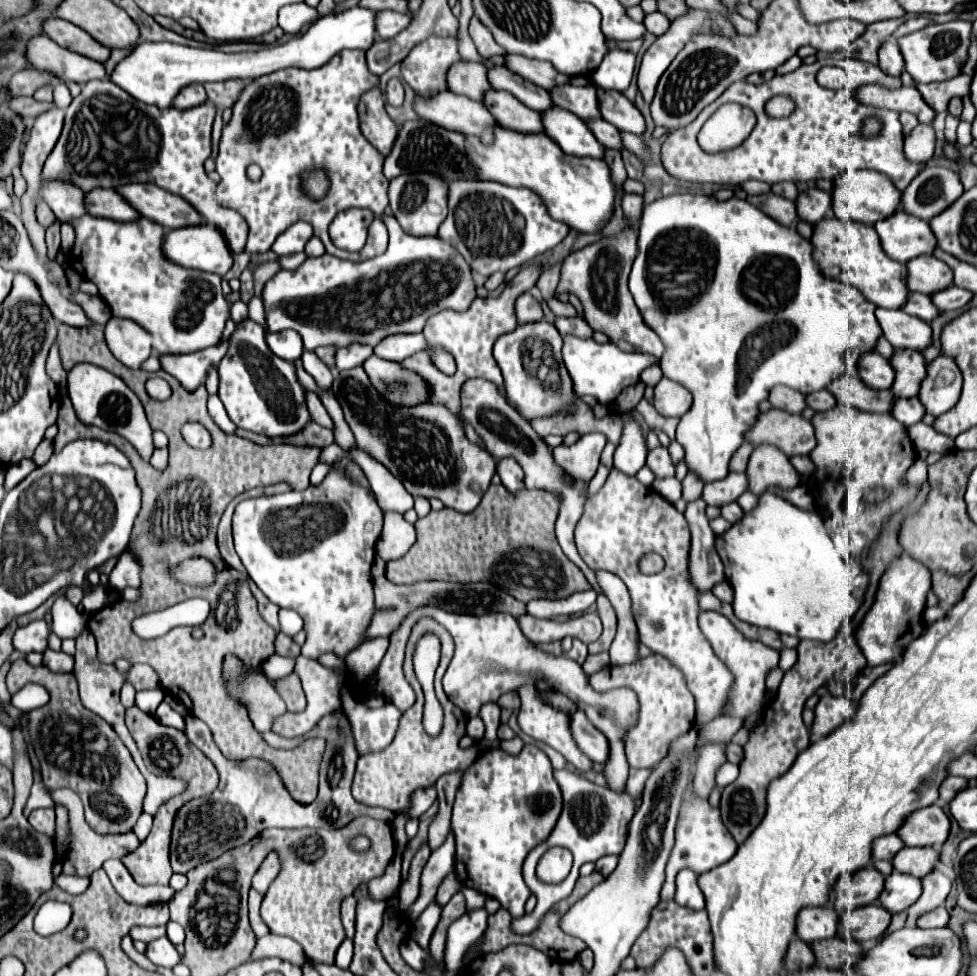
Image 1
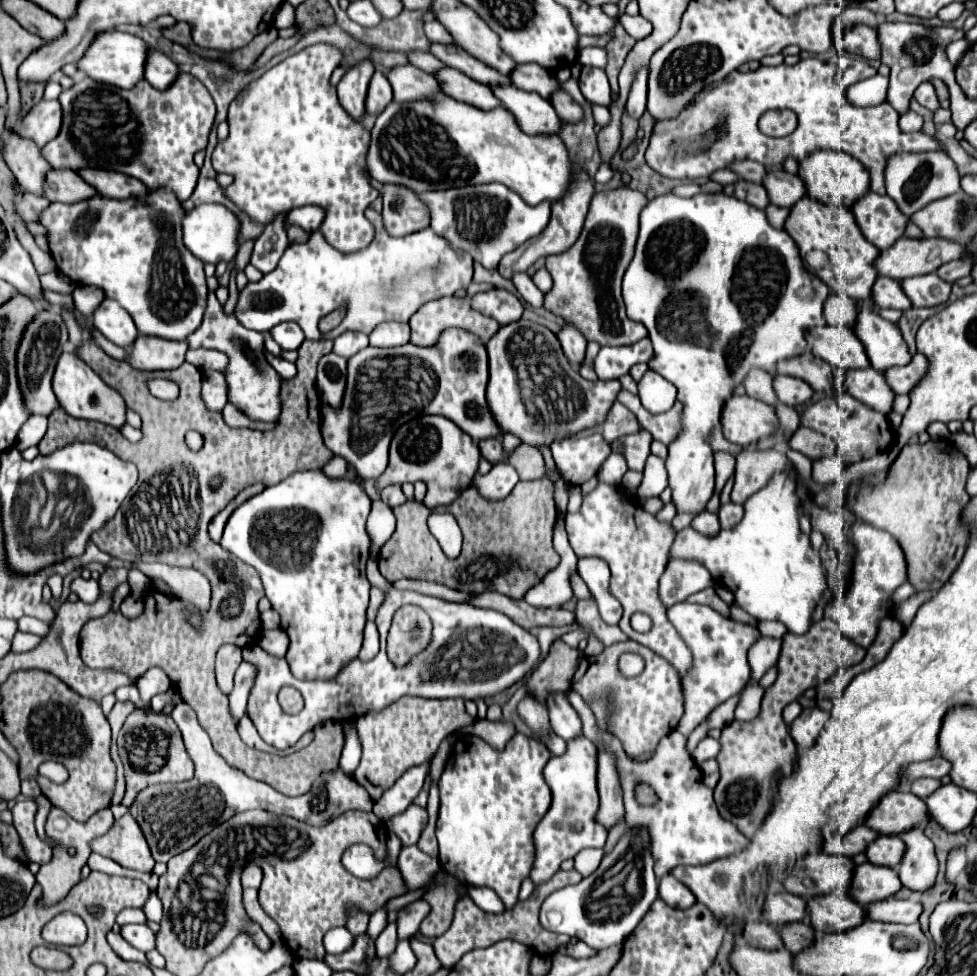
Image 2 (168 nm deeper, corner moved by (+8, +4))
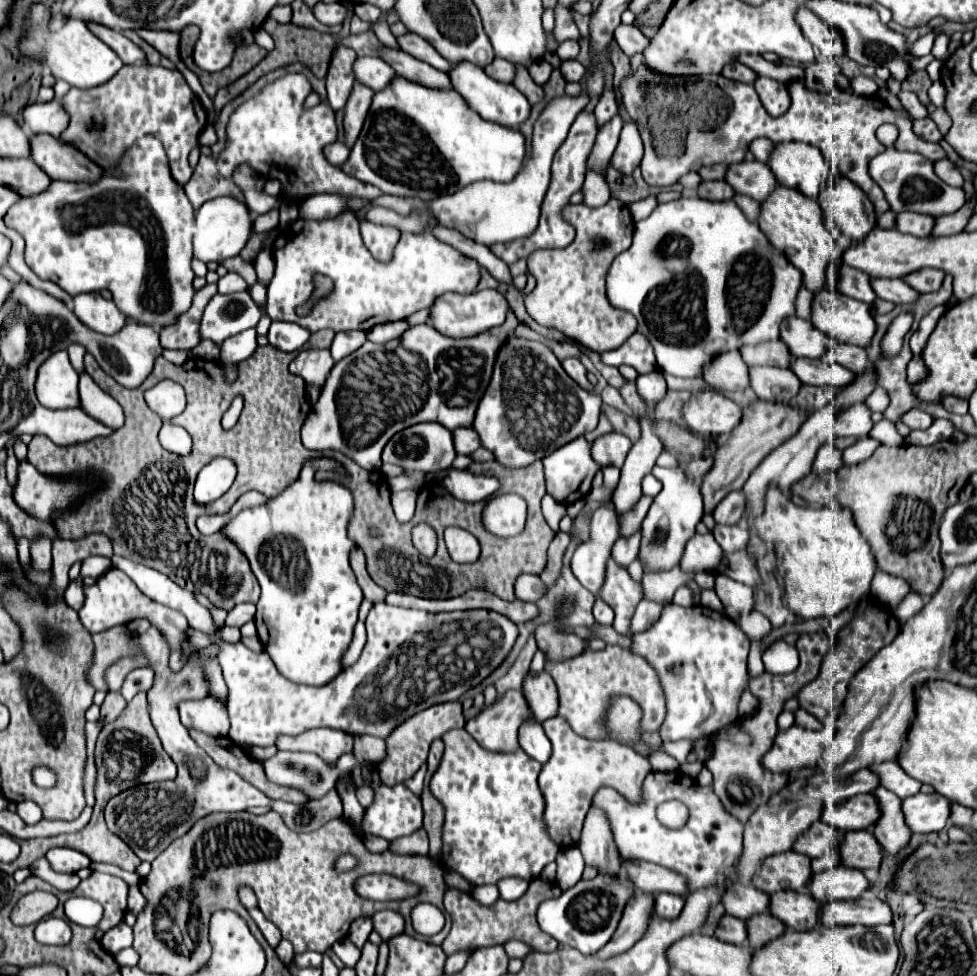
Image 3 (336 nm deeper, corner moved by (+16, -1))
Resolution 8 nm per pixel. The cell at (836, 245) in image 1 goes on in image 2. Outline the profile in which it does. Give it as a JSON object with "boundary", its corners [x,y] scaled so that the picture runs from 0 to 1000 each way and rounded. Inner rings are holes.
{"boundary":[[[823,201],[809,213],[802,236],[815,246],[821,262],[825,262],[829,256],[841,256],[847,260],[847,270],[839,277],[833,277],[833,281],[843,287],[854,301],[868,301],[874,307],[893,305],[893,291],[899,283],[899,279],[893,275],[893,268],[899,262],[899,256],[884,244],[868,213],[852,213],[839,209],[839,205]]]}

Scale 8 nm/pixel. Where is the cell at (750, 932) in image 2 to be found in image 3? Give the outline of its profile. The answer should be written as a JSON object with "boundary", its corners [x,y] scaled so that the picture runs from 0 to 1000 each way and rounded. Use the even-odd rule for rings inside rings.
{"boundary":[[[741,938],[735,946],[735,952],[733,952],[733,960],[737,964],[743,964],[743,966],[749,966],[749,968],[762,968],[766,964],[766,956],[764,956],[764,946],[753,942],[753,940],[747,940],[747,938]]]}

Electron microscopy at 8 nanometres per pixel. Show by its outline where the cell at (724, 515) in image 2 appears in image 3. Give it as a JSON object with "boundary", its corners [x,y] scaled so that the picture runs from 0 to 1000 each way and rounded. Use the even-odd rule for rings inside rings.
{"boundary":[[[753,536],[753,538],[731,538],[729,546],[731,546],[735,558],[743,567],[759,563],[766,556],[766,542],[757,536]]]}

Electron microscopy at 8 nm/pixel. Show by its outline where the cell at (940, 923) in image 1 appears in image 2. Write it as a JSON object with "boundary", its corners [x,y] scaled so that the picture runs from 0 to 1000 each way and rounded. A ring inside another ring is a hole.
{"boundary":[[[909,920],[909,922],[903,922],[903,924],[890,926],[886,930],[886,941],[899,943],[899,945],[933,947],[933,945],[940,945],[942,934],[944,934],[944,928],[936,920],[929,920],[929,922]]]}

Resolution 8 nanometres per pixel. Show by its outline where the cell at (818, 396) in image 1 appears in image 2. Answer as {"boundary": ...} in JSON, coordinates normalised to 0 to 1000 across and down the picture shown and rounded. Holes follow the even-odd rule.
{"boundary":[[[796,383],[792,385],[792,402],[794,402],[794,408],[796,412],[800,414],[807,414],[807,416],[819,416],[819,414],[825,414],[829,412],[833,400],[827,391],[823,389],[815,389],[811,385],[802,385],[802,383]]]}

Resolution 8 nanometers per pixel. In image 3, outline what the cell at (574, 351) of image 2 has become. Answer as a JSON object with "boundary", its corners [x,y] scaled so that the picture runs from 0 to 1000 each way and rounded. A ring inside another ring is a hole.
{"boundary":[[[590,366],[577,368],[577,370],[575,370],[575,376],[577,376],[577,380],[579,380],[596,399],[606,401],[606,394],[604,394],[602,388],[600,388],[600,378],[598,378],[598,374],[596,374]]]}

